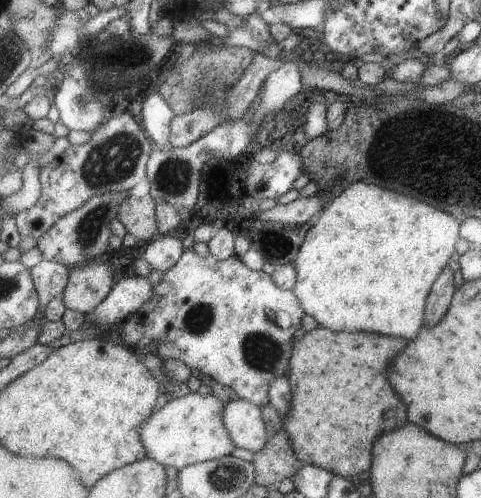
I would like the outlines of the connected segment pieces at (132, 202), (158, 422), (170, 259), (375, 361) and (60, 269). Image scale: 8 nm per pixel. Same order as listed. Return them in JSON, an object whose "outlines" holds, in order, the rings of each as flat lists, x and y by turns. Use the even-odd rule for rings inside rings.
{"outlines":[[[148,195,143,198,129,196,121,210,119,210,119,220,137,240,149,241,159,230,159,218,157,218,157,202,155,198]],[[189,393,170,399,141,424,139,436,147,452,145,458,182,470,199,462,230,456,236,446,223,424,223,410,225,404,213,395]],[[162,236,150,244,143,257,153,269,163,273,171,270,181,260,185,252,185,244,179,238]],[[317,327,312,331,303,334,301,338,297,338,293,342,293,352,291,352,291,365,289,370,291,370,291,386,293,386,293,408,291,412,293,414,287,414,287,416,280,415,281,425,283,431,289,434,289,440,291,440,291,446,293,446,293,452,295,456,302,460,303,463,307,465,317,465,323,467,325,470,331,471,334,475,345,477,350,479,351,476,357,476,365,470,370,470,373,462,373,444,377,440,377,436,381,432,389,432,389,430,397,430,401,426,407,424,407,404,403,402,403,398,395,392,395,388,391,386,389,378,387,378,387,368,389,368,389,362,397,358,399,352,403,352,407,346,407,340,405,338,391,338,391,336,381,336,381,334,369,334,369,332,335,332,328,329,327,327]],[[44,259,31,269,31,273,40,297,40,306,45,310,53,298,62,295,67,289,70,268,65,264]]]}

